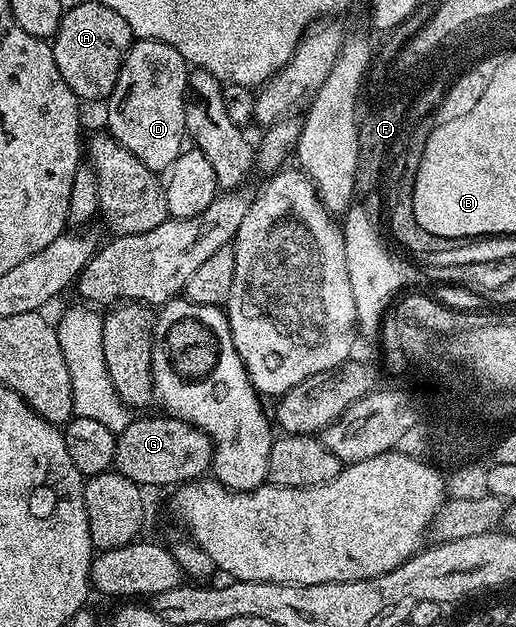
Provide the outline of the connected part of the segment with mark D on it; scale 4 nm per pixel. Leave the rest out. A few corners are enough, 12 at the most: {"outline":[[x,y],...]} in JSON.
{"outline":[[136,39],[106,131],[163,174],[185,150],[189,65]]}

